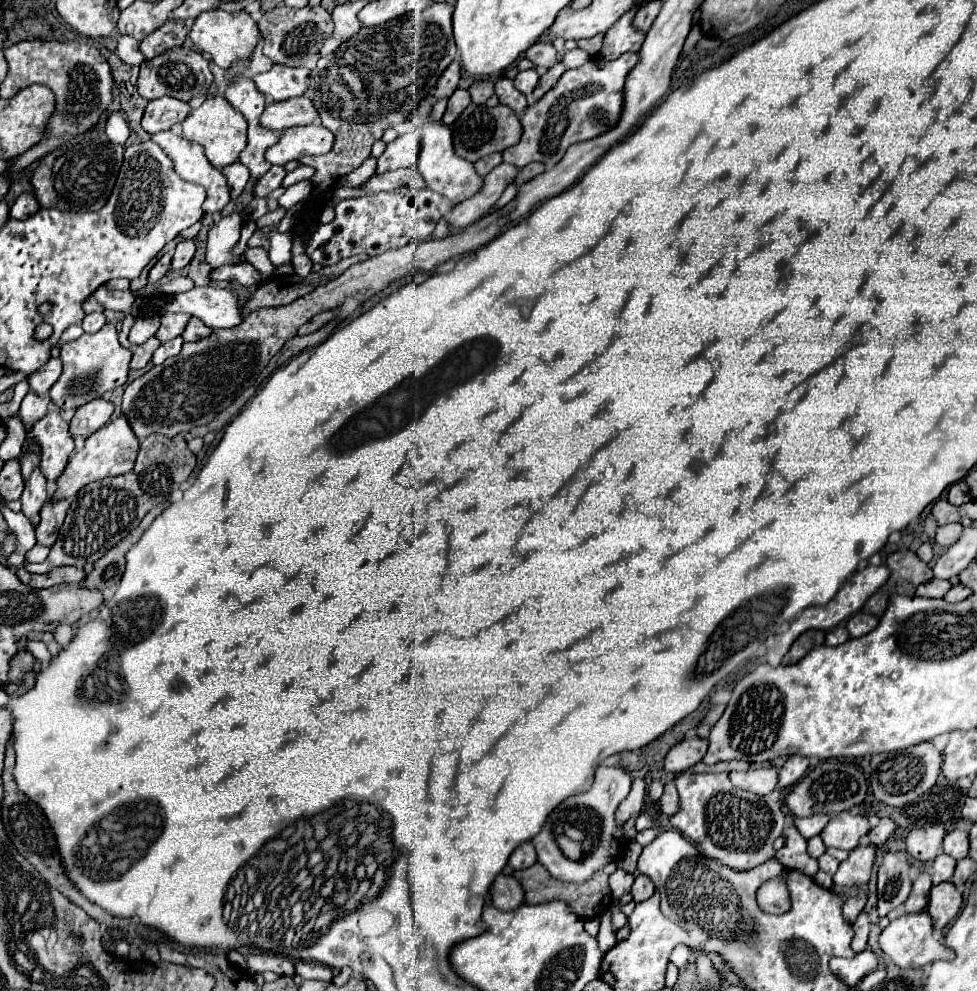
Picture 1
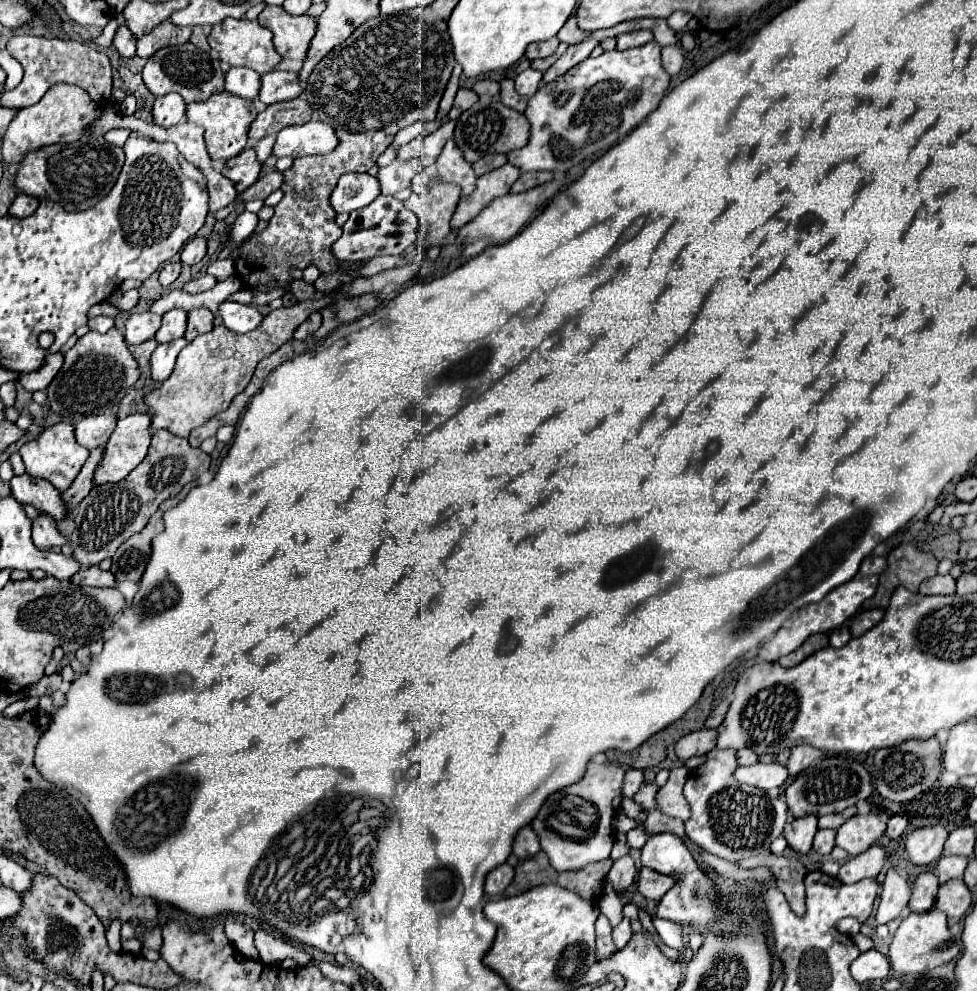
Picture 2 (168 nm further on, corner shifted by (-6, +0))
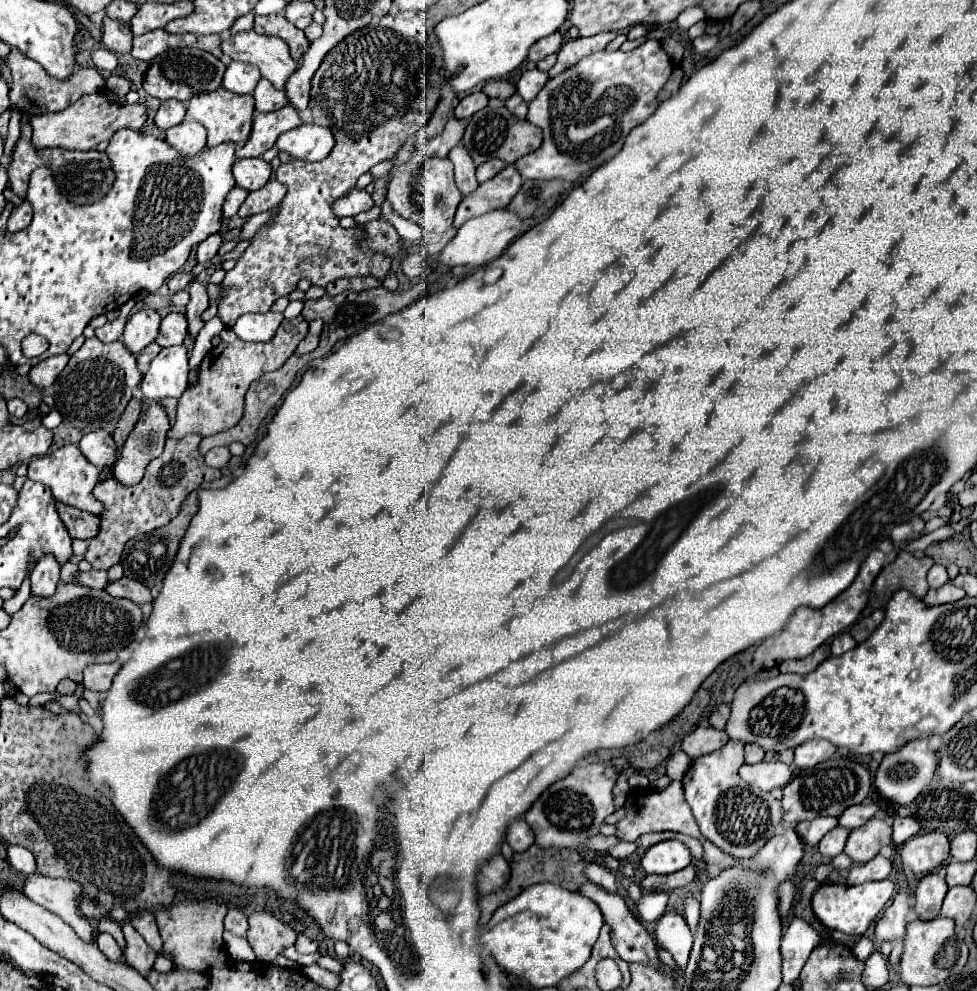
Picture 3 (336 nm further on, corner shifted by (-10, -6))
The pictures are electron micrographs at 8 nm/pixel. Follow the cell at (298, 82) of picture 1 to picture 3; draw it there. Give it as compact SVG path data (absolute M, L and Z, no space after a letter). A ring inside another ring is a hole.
M261 79L259 85L255 87L255 111L257 113L269 113L269 111L277 111L281 107L287 107L287 95L285 91L275 89L267 79Z

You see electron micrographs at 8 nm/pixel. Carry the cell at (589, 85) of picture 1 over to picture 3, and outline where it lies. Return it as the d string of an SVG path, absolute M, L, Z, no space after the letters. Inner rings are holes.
M647 39L643 45L639 45L637 49L629 53L623 53L623 51L595 53L587 59L581 59L575 67L569 67L555 79L549 79L545 87L541 89L541 93L535 97L535 101L529 103L527 121L543 129L543 145L537 151L517 159L515 167L521 173L521 177L523 179L563 179L567 183L573 183L581 175L601 167L605 161L609 161L611 157L619 153L629 131L641 125L645 119L649 119L649 115L655 113L655 109L659 107L657 93L667 83L671 71L673 71L673 63L669 55L663 51L661 43L657 39Z

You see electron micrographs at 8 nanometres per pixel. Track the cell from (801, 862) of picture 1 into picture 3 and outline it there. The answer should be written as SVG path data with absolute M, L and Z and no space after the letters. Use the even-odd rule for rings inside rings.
M813 819L813 821L803 821L797 823L797 835L807 843L807 845L817 845L821 837L837 827L837 819Z

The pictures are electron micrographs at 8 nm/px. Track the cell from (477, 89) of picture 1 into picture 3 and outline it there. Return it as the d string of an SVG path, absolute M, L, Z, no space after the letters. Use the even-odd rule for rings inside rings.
M489 81L489 83L485 83L483 93L487 97L497 97L497 99L505 101L507 97L511 97L515 93L515 85L507 83L507 81Z

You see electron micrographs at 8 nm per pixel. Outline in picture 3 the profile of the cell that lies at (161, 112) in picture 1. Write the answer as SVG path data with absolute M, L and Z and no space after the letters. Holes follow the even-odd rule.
M169 99L169 101L163 101L157 115L155 115L155 125L159 129L171 129L175 127L177 123L181 123L185 119L185 105L181 101L175 101L175 99Z

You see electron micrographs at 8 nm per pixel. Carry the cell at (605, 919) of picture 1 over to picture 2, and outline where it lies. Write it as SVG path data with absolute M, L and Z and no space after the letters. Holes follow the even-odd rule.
M605 879L605 885L603 885L603 897L599 897L599 911L609 917L613 927L623 919L623 915L621 915L623 903L621 903L617 891L613 889L613 885L607 879Z

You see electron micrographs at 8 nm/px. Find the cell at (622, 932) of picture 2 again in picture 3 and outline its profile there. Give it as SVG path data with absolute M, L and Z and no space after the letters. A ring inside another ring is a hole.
M593 883L583 885L583 895L595 901L611 927L611 941L619 957L627 963L657 963L657 945L647 929L631 915L621 895L603 891Z

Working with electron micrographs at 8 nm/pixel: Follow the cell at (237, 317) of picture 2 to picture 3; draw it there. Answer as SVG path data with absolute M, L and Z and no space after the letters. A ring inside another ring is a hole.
M267 311L263 313L245 313L231 327L241 341L267 341L275 335L279 323L283 321L283 313Z

